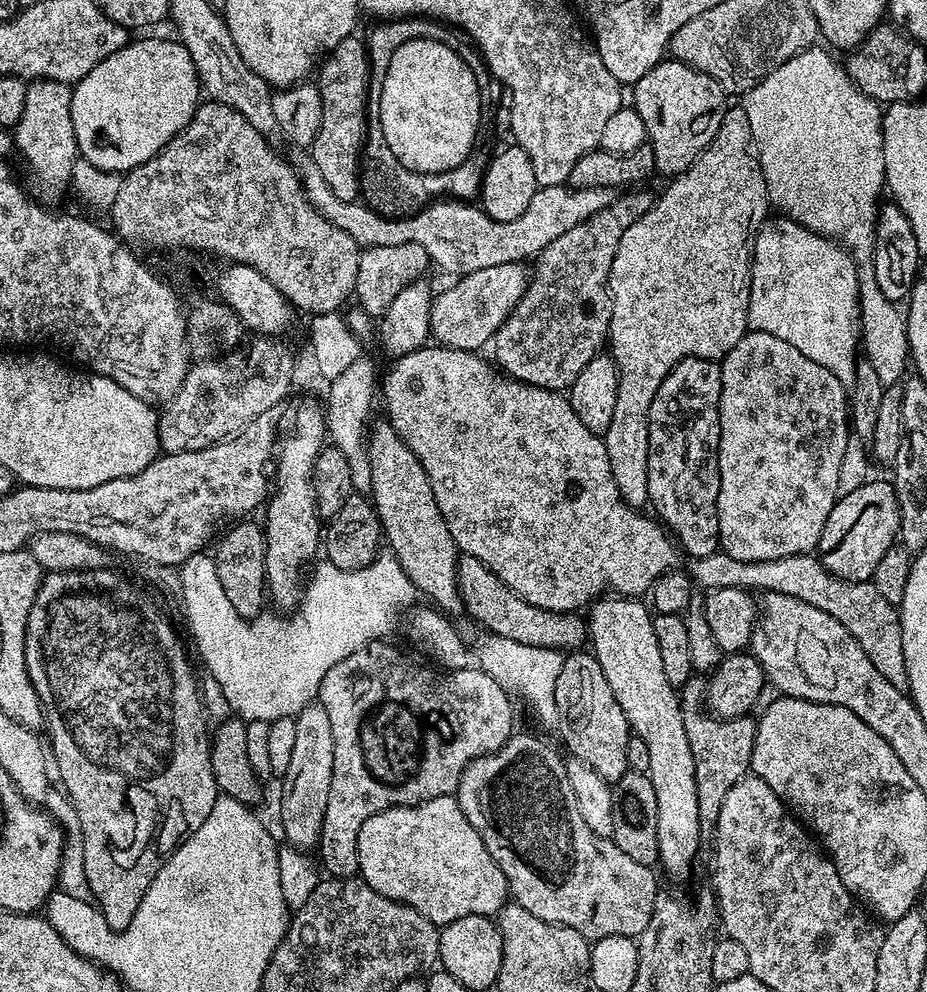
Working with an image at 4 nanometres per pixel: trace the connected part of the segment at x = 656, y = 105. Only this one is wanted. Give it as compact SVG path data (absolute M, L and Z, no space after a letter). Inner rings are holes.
M665 58L654 66L654 70L650 70L650 74L646 74L636 83L634 92L636 92L634 107L638 110L638 114L642 114L642 122L648 131L646 142L654 150L656 172L664 175L664 178L680 175L696 161L698 153L706 150L714 134L718 134L718 126L722 122L726 107L724 87L714 78L710 78L710 74L691 68L680 60Z

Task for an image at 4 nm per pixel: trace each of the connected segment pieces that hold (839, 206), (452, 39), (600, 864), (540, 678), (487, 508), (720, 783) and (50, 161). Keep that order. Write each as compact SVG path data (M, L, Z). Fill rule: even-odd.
M813 46L804 49L796 56L791 56L786 62L782 62L774 71L763 76L753 88L746 93L742 100L742 106L746 110L746 118L750 118L750 130L752 131L752 142L754 151L760 157L760 169L766 178L766 190L768 191L768 203L781 216L787 216L789 220L798 222L802 226L806 226L810 230L814 230L823 236L829 236L831 240L835 240L844 245L849 252L852 253L852 261L856 264L856 273L858 274L858 290L860 291L860 343L866 359L874 366L874 370L880 372L880 368L884 368L884 372L892 372L892 376L901 379L896 375L896 368L900 368L900 364L896 364L896 360L900 360L900 356L880 356L880 344L908 344L907 338L907 322L905 313L896 308L897 305L886 298L886 294L882 294L882 289L878 287L878 278L876 277L876 266L874 257L876 254L876 216L880 213L880 205L882 203L882 195L886 192L884 175L886 174L886 162L884 161L884 147L882 146L882 108L877 101L868 97L865 92L857 85L850 77L848 77L848 69L843 63L840 64L831 56L833 53L827 47Z
M400 18L395 21L392 28L393 36L372 36L367 37L366 47L368 50L368 107L369 109L379 109L382 102L382 82L386 78L386 70L390 66L390 58L398 46L407 40L433 40L442 42L442 46L450 46L470 66L470 70L476 76L476 81L480 87L480 132L486 134L492 128L492 123L496 120L496 95L502 92L501 85L497 83L484 57L480 55L479 48L472 43L471 38L463 32L431 18Z
M519 734L509 736L508 741L498 750L474 758L464 767L462 778L458 782L454 795L460 804L462 814L466 814L470 826L474 826L474 830L478 830L486 850L490 850L490 858L494 858L494 862L498 862L502 874L506 874L511 899L518 906L522 906L522 910L530 910L530 914L534 914L534 918L542 918L542 922L578 930L578 934L582 934L590 942L601 940L607 936L639 938L642 930L646 930L646 922L650 922L650 914L654 914L654 902L658 895L653 869L642 862L634 862L634 858L630 858L630 854L618 850L618 846L612 839L607 836L596 836L590 830L590 826L586 826L586 822L582 822L582 814L578 814L578 802L574 802L574 790L570 790L570 778L566 778L564 760L550 745L543 744L536 736L519 736Z
M480 634L474 644L475 663L494 682L498 682L509 694L521 696L532 707L538 719L549 726L556 723L556 707L554 706L554 686L558 682L558 673L562 670L565 653L558 648L542 646L526 646L526 642L514 642L514 638L502 638L491 634Z
M425 346L405 356L395 357L388 373L385 376L383 373L382 376L382 400L384 396L384 404L388 407L386 418L394 426L394 430L398 430L402 442L406 442L410 450L414 450L418 462L422 462L422 470L426 470L430 486L434 490L434 502L438 502L438 510L442 510L446 530L450 530L450 538L454 538L457 549L463 555L478 558L478 562L485 564L499 580L506 582L506 586L510 586L510 590L518 594L518 598L542 610L576 612L580 607L583 609L591 605L601 594L643 597L652 589L659 576L664 576L677 567L677 545L651 515L643 516L643 511L631 508L622 498L622 494L618 494L618 486L614 486L614 474L610 474L610 457L606 454L603 439L590 434L590 430L582 426L582 421L578 419L578 414L574 414L572 401L567 395L550 388L539 388L533 384L524 384L521 380L513 380L511 376L497 371L491 363L488 365L482 357L483 355L475 352L457 348Z
M693 678L685 682L682 689L682 707L690 754L694 754L694 778L698 786L700 819L704 822L714 822L718 818L722 798L726 798L726 790L730 790L730 786L743 776L749 775L756 737L756 720L751 715L720 720L709 714L702 703L706 684L703 679L699 679Z
M43 78L31 81L26 90L26 110L14 129L14 140L18 152L24 155L28 167L26 188L39 203L56 206L56 203L70 192L72 168L78 159L74 122L70 118L72 88L57 80Z

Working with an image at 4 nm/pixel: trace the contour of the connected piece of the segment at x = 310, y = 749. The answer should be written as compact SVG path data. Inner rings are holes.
M319 702L307 704L296 715L296 732L294 751L290 757L290 770L282 777L284 784L280 788L280 824L284 827L284 840L293 848L301 850L315 849L320 842L322 818L326 818L326 802L330 802L330 778L334 770L334 734L330 731L330 718Z

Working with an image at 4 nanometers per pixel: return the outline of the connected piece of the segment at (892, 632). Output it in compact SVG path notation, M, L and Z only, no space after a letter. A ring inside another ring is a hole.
M723 550L714 554L698 556L687 561L686 572L701 589L743 588L760 592L778 592L796 596L802 602L810 602L810 606L818 606L818 610L826 610L866 650L866 658L878 666L878 674L886 678L894 687L907 693L908 674L906 672L906 654L902 654L902 622L897 605L886 602L876 587L866 580L844 580L830 570L826 570L823 559L816 554L790 554L790 558L774 558L766 562L742 562L738 558L730 558Z

